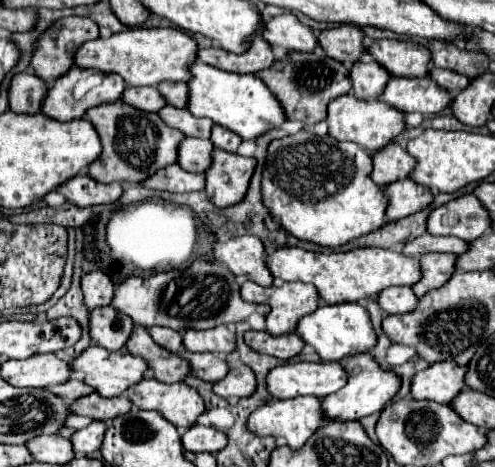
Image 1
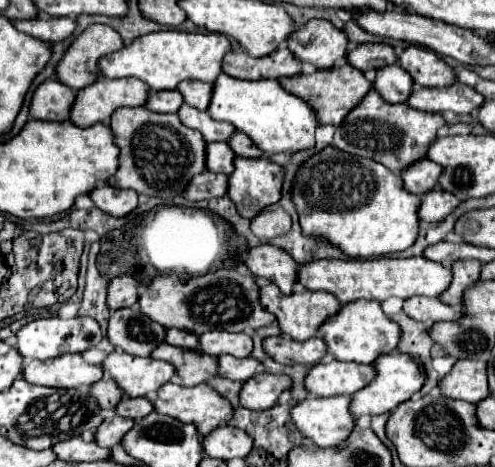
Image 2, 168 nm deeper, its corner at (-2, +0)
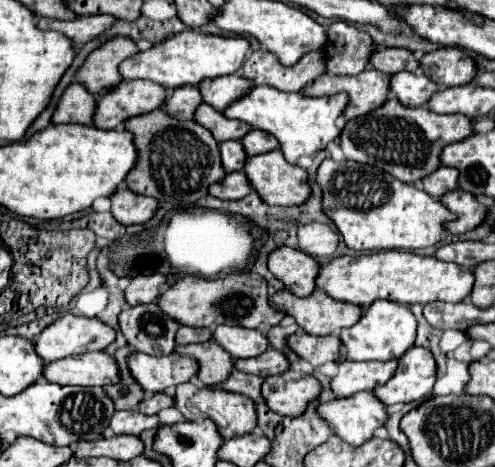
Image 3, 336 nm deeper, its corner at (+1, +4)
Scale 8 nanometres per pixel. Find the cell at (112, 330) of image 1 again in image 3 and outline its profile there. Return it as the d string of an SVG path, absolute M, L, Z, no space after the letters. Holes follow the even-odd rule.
M142 304L126 308L120 314L120 330L136 352L150 356L168 356L174 352L176 320L160 312L158 304Z

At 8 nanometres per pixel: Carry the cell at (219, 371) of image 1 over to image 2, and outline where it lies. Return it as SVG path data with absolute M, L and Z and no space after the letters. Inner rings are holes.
M225 354L225 356L217 356L217 360L219 360L217 374L229 380L245 382L251 376L255 376L257 372L261 372L261 364L255 358L233 358Z

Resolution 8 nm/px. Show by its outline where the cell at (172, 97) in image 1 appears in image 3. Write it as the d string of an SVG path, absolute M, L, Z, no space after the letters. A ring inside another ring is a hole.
M230 74L230 76L218 76L214 80L202 80L198 88L206 104L224 112L230 104L234 104L234 100L246 96L246 92L250 92L252 86L254 84L250 84L250 80L246 80L244 76Z

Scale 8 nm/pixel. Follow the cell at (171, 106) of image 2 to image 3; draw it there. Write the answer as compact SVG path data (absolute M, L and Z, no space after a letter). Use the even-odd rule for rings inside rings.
M182 86L172 92L170 100L166 100L166 112L178 120L194 120L198 104L202 104L198 86Z

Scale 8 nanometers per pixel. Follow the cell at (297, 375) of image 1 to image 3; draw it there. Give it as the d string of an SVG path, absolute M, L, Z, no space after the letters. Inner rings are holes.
M396 360L390 362L340 362L340 372L332 378L332 390L336 396L346 398L362 390L374 390L386 384L396 372Z

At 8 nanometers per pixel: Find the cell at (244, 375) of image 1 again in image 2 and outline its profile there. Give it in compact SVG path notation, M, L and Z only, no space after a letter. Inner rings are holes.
M257 374L251 380L245 380L239 392L239 404L249 410L267 410L275 406L277 396L291 386L289 376L281 374Z

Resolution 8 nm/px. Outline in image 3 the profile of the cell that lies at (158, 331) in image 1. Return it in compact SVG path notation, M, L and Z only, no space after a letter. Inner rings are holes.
M182 326L176 334L176 344L178 346L186 346L186 344L194 344L194 342L206 342L212 338L212 330L208 328L190 328L190 326Z

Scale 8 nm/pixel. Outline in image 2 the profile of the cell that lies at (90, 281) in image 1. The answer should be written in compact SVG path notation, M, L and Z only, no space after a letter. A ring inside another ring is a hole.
M117 276L107 286L107 306L109 310L131 306L137 300L137 282L131 276Z

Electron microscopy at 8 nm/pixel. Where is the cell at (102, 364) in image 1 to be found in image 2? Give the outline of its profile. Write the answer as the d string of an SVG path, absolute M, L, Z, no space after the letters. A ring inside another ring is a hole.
M117 350L107 354L101 368L103 374L115 380L119 390L131 398L153 396L175 374L173 366L163 360L131 356Z

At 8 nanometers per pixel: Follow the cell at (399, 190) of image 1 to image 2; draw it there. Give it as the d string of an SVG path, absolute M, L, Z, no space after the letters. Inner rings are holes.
M433 188L421 198L421 208L417 210L417 216L421 222L435 224L443 220L457 204L459 204L459 198L455 198L451 192Z

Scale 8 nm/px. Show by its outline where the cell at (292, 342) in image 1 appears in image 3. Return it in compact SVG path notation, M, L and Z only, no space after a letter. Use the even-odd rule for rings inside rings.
M294 334L288 338L288 346L312 366L320 366L330 360L340 360L342 342L338 336L310 336L310 334Z

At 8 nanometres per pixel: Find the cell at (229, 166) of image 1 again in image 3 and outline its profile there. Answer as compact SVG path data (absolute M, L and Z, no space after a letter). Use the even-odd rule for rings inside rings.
M274 150L274 152L268 152L268 154L260 154L260 156L248 158L246 160L246 166L244 166L244 172L246 172L252 188L270 206L300 206L312 194L312 188L308 184L308 172L304 168L300 168L300 166L288 164L280 150Z

